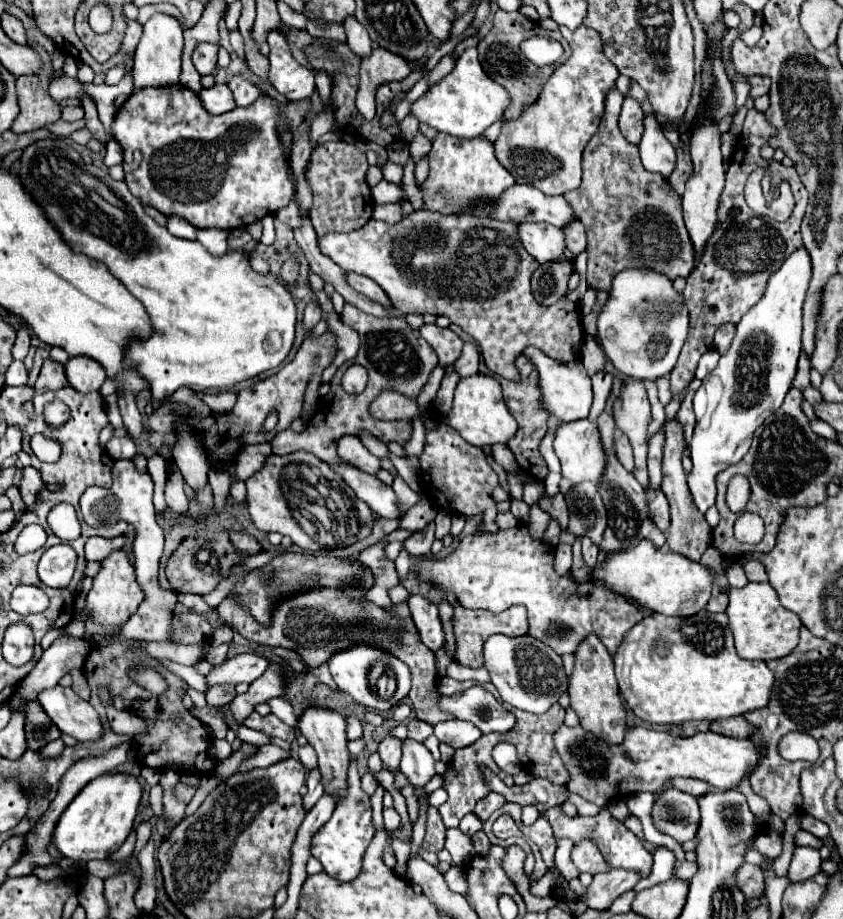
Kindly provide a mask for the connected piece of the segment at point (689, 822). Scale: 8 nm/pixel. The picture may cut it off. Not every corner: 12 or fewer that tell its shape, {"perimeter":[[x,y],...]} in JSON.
{"perimeter":[[667,788],[651,810],[659,832],[679,844],[695,838],[695,796]]}

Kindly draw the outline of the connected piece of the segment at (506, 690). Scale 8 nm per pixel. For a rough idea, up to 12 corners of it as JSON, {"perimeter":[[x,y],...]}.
{"perimeter":[[529,634],[489,636],[503,702],[543,714],[567,692],[561,656]]}

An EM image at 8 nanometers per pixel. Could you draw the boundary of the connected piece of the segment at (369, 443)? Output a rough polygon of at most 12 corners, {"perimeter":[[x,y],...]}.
{"perimeter":[[361,432],[363,446],[377,458],[387,458],[389,450],[383,442]]}

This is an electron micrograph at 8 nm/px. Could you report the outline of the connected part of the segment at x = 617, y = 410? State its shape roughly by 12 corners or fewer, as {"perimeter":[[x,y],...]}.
{"perimeter":[[631,380],[613,402],[617,428],[635,454],[633,476],[647,486],[649,400]]}

